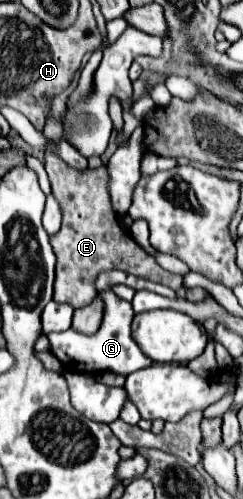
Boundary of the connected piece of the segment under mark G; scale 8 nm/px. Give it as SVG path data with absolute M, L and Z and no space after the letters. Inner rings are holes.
M112 290L98 292L98 296L104 301L104 318L102 318L102 326L96 334L92 336L82 336L78 332L74 332L72 328L60 334L48 334L50 344L52 344L52 354L66 366L70 366L72 370L78 372L116 372L122 376L128 376L136 370L148 368L152 364L152 360L148 360L138 344L132 340L132 332L130 332L130 324L134 318L132 312L132 304L126 300L120 300Z

